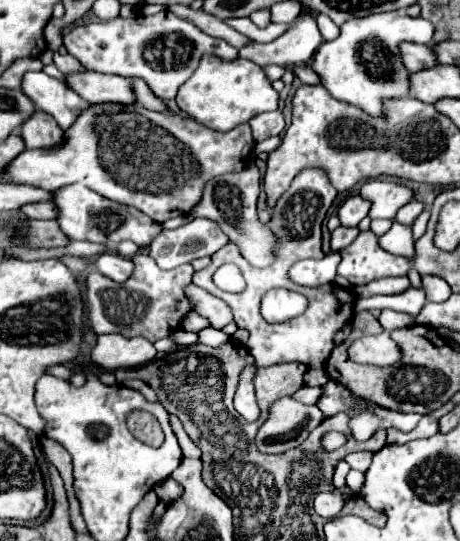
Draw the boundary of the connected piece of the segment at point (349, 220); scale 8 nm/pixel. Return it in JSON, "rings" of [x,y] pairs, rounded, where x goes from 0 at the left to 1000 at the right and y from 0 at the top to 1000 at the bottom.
{"rings":[[[783,362],[752,366],[752,373],[735,388],[735,403],[739,403],[743,418],[774,418],[800,396],[800,381],[804,381],[804,373],[796,373]]]}

